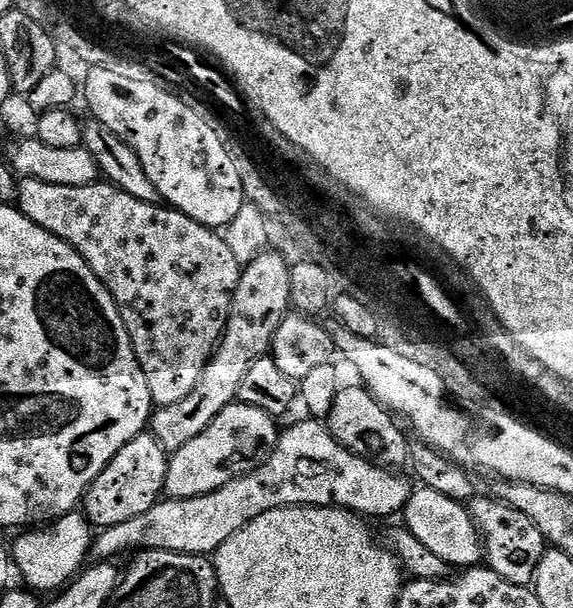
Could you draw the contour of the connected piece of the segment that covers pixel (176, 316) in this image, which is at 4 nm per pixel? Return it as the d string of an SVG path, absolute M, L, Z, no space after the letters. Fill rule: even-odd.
M24 177L19 181L17 207L25 216L33 219L33 223L37 223L37 227L45 227L45 231L57 235L65 243L72 245L81 255L81 259L85 259L85 263L89 263L93 275L97 275L97 279L101 279L101 283L107 288L109 295L113 295L121 319L129 331L129 339L135 348L137 363L141 363L141 371L145 371L145 379L149 383L152 402L156 406L162 407L173 403L181 403L181 399L185 399L185 395L193 395L193 387L197 387L205 367L211 362L211 356L215 354L219 342L223 340L223 334L227 332L227 319L231 315L233 295L237 291L237 283L241 272L241 266L226 245L224 238L216 230L209 229L206 225L189 219L178 209L170 208L166 204L154 205L153 203L141 202L140 199L135 199L119 189L118 186L110 183L69 187L58 186L54 183L41 183L41 179Z

